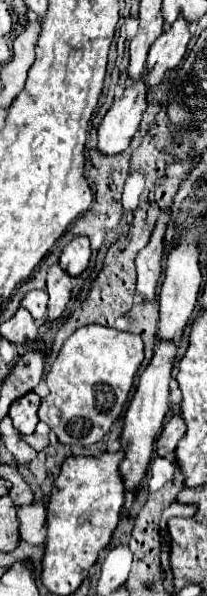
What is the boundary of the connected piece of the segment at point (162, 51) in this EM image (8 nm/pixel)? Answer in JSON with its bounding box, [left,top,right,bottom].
[146,17,190,89]

